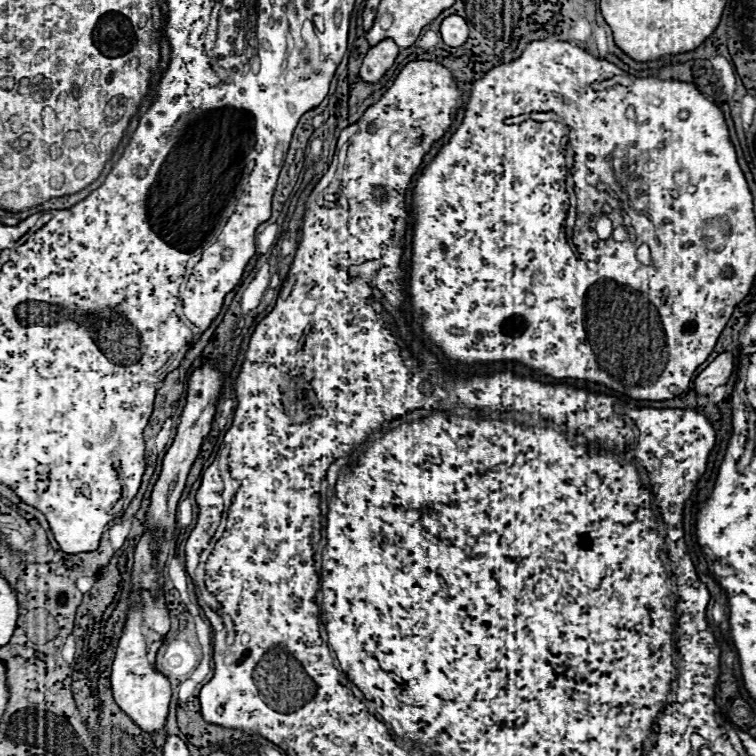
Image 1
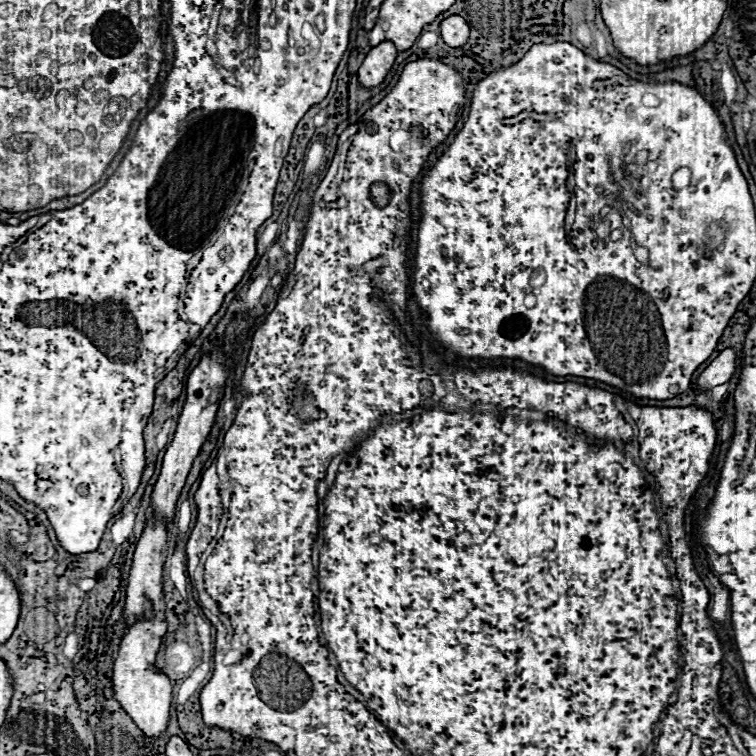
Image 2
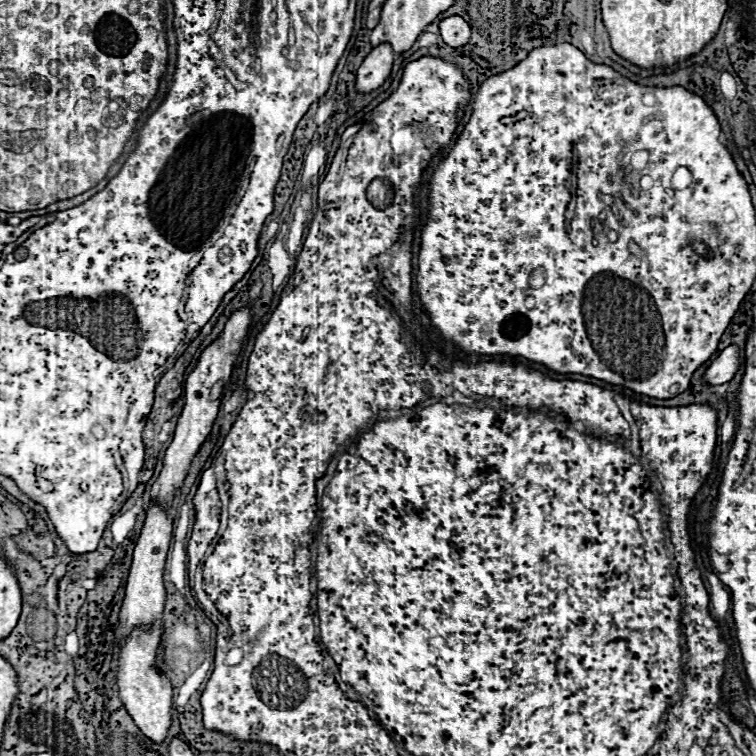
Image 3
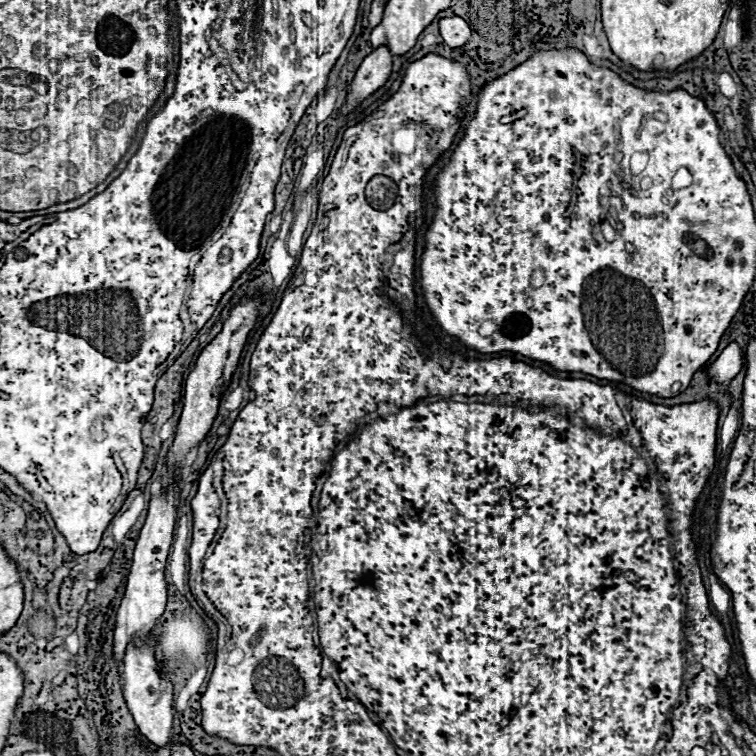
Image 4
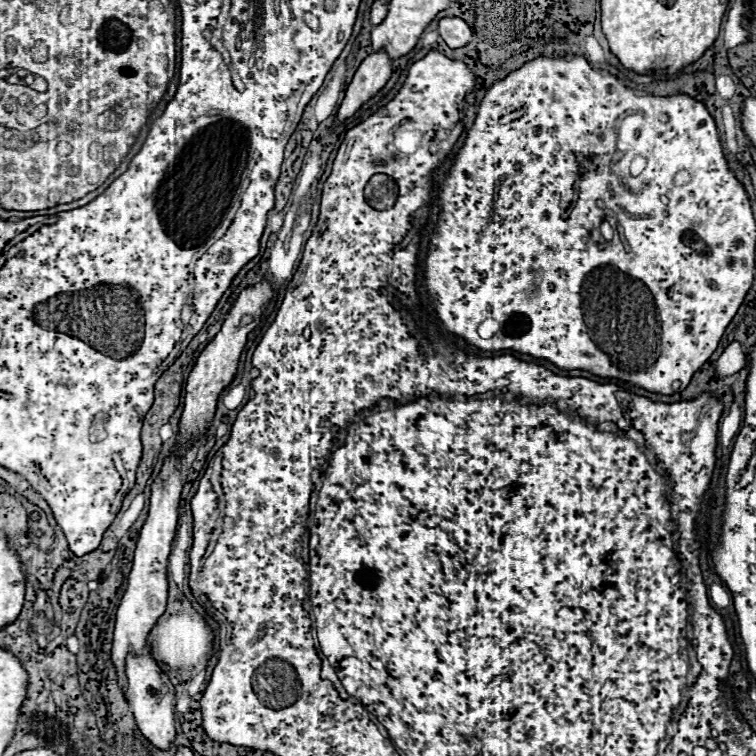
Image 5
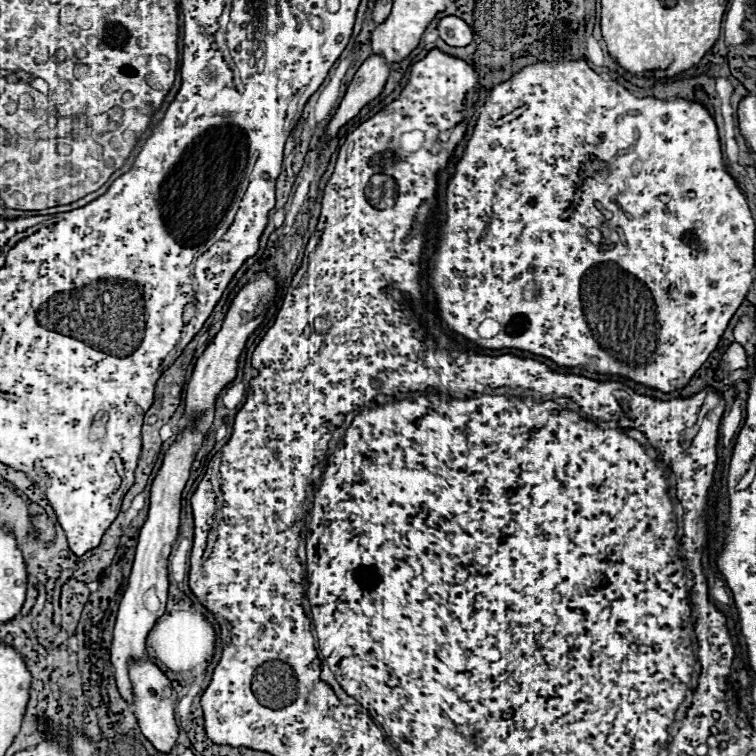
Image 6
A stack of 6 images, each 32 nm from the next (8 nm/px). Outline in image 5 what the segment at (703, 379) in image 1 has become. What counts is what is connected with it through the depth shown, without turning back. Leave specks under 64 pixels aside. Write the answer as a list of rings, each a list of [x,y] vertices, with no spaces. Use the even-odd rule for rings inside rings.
[[[732,342],[724,354],[718,358],[718,364],[716,364],[716,372],[720,376],[730,376],[738,370],[742,370],[746,366],[746,354],[742,350],[742,346],[738,342]]]

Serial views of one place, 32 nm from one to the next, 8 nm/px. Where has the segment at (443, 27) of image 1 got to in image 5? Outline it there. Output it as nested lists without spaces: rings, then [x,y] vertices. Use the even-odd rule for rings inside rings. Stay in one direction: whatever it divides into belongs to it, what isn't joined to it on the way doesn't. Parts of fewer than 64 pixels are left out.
[[[446,16],[438,24],[438,32],[450,48],[462,48],[472,40],[472,28],[458,16]]]

